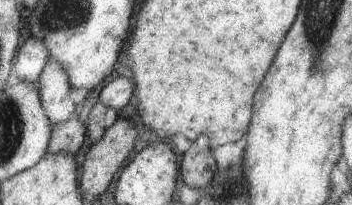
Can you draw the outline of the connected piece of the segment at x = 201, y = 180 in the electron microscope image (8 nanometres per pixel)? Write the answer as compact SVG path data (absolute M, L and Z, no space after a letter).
M201 135L201 139L191 143L191 149L183 153L181 177L185 185L193 189L205 189L211 185L217 173L217 161L211 151L211 139L207 135Z

